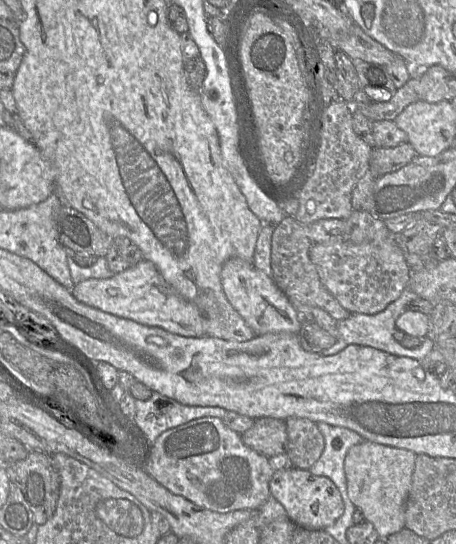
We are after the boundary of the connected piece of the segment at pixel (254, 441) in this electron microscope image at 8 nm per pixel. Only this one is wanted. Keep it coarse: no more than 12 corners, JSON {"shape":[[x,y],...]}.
{"shape":[[263,417],[241,435],[270,458],[288,449],[284,420]]}

